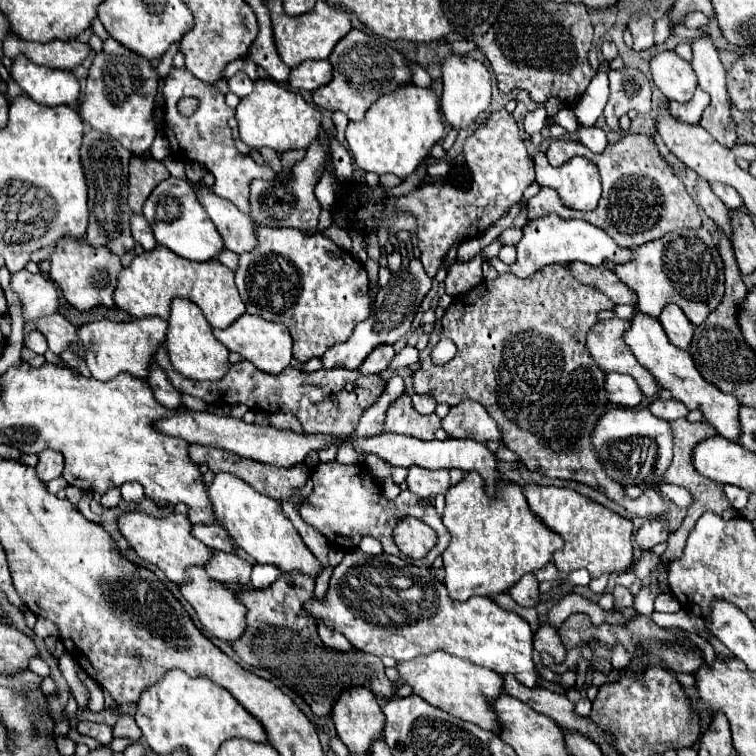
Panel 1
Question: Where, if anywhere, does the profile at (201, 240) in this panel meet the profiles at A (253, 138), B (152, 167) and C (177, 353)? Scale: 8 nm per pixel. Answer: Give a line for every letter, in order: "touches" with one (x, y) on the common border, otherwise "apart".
A: apart
B: touches (151, 192)
C: apart

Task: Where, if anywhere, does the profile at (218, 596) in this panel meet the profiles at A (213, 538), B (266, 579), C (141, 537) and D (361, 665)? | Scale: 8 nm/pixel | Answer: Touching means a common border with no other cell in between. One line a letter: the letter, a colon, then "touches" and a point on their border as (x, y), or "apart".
A: apart
B: apart
C: touches (186, 575)
D: touches (244, 616)

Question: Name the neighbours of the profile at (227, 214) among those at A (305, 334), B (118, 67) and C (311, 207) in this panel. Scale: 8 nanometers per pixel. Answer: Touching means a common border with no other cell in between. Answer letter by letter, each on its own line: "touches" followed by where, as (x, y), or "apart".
A: touches (254, 245)
B: apart
C: touches (251, 221)

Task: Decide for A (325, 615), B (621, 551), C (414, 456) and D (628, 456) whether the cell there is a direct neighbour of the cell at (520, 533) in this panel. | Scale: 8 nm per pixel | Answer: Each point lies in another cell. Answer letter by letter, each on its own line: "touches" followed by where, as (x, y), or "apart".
A: touches (462, 600)
B: touches (544, 523)
C: touches (485, 481)
D: apart

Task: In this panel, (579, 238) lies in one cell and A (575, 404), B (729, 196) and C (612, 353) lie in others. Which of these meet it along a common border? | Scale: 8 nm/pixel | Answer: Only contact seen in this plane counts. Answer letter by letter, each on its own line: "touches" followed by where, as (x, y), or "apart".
A: touches (538, 269)
B: apart
C: apart

